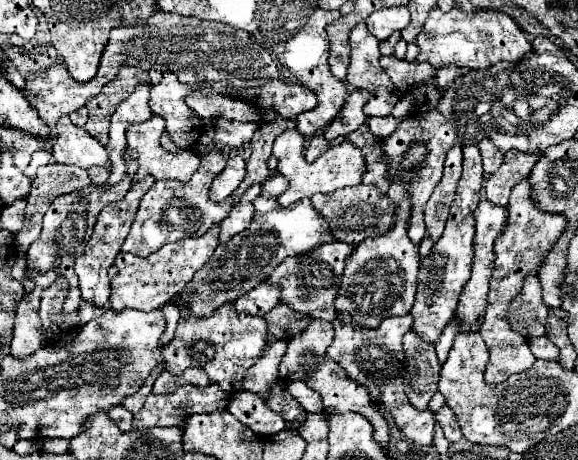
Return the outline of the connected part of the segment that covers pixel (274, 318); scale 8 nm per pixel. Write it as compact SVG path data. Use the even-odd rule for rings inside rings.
M281 304L281 306L275 306L271 312L267 312L263 316L269 324L269 332L279 338L279 340L291 340L293 336L297 336L301 330L305 330L305 326L309 326L309 318L307 314L301 314L301 312L295 312L291 310L289 306Z

